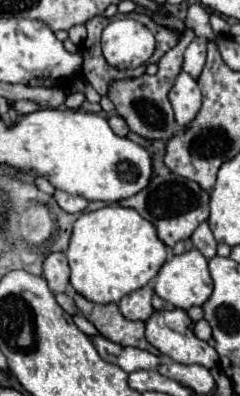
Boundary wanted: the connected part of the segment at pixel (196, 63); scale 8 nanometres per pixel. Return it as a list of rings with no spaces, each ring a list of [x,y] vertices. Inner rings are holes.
[[[196,38],[190,42],[190,46],[186,48],[184,52],[184,70],[198,78],[202,68],[204,68],[204,62],[206,62],[206,46],[208,46],[208,40],[206,38]]]

